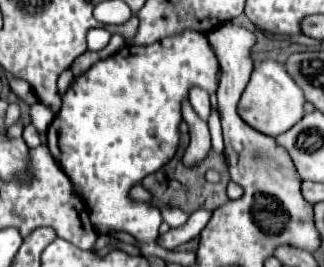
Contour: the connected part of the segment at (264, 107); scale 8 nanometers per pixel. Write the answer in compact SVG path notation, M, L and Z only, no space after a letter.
M263 61L251 73L251 81L239 101L239 115L245 123L249 123L259 133L277 137L277 135L289 131L297 121L301 121L301 117L305 115L303 103L305 103L303 91L289 77L285 67L277 61Z

